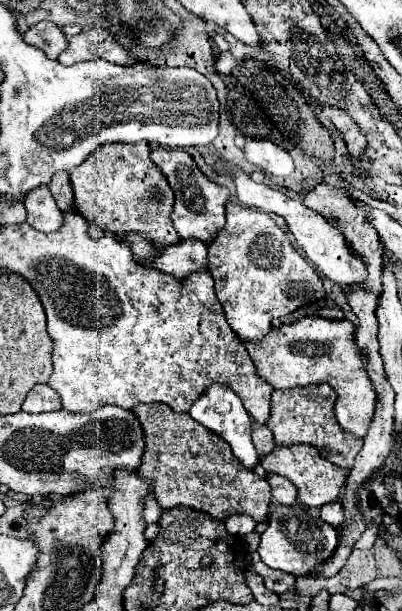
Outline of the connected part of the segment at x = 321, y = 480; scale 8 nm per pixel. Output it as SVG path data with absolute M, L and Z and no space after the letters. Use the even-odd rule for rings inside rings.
M296 444L296 446L282 446L276 448L272 454L264 456L262 462L266 472L276 472L284 478L288 478L292 484L296 484L298 488L298 504L304 508L320 508L322 504L328 502L336 502L338 500L338 492L344 488L346 478L348 478L348 470L340 468L336 464L332 464L330 460L324 460L320 456L320 452L308 444Z

